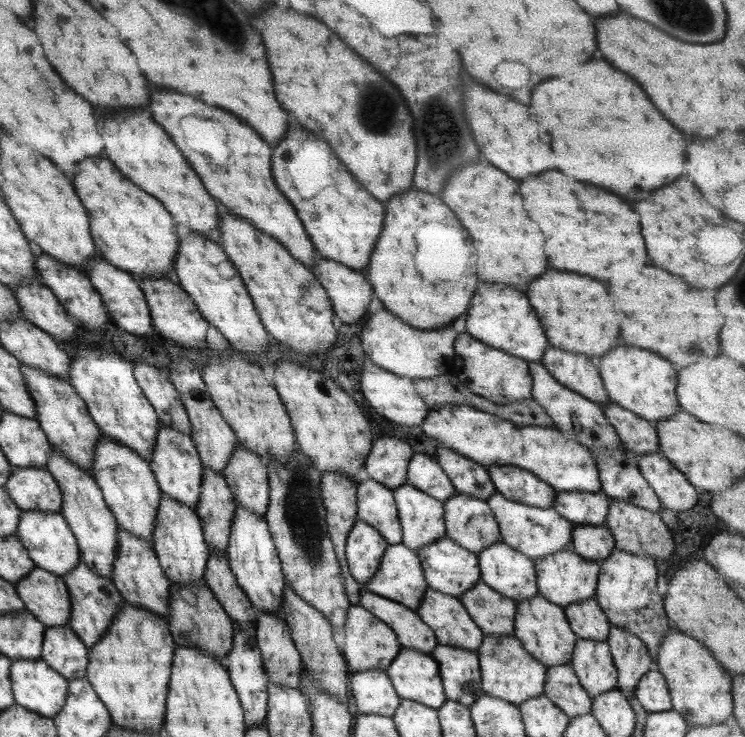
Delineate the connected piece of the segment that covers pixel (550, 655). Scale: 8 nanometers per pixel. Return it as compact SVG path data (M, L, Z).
M539 594L527 600L519 600L516 603L513 625L514 637L521 643L525 652L528 652L529 656L532 656L537 662L545 667L569 664L577 638L571 632L560 606L551 604Z

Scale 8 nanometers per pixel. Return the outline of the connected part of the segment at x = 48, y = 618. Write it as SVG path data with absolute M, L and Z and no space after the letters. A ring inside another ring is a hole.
M33 567L31 572L20 579L15 585L19 598L23 601L26 611L30 612L35 620L47 627L68 625L70 613L70 600L67 587L60 576L45 572Z

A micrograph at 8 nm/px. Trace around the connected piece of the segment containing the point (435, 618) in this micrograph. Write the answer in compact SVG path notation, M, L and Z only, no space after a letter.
M426 588L417 614L435 635L438 645L477 652L484 634L477 628L457 597Z

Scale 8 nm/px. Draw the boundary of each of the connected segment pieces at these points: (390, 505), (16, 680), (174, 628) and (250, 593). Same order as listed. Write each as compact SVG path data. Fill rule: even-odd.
M370 479L362 481L356 488L356 506L356 519L372 526L388 546L401 543L401 527L389 489Z
M40 658L13 660L9 680L14 704L29 712L53 719L65 704L68 681Z
M203 579L194 584L170 583L169 594L166 624L175 646L196 648L220 663L232 648L235 628Z
M235 503L231 523L229 541L227 541L227 549L225 550L226 559L237 586L258 612L281 616L280 606L282 605L285 582L267 523L261 517L245 511L237 503Z

